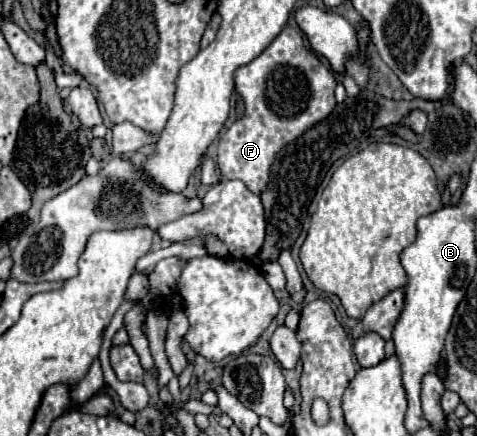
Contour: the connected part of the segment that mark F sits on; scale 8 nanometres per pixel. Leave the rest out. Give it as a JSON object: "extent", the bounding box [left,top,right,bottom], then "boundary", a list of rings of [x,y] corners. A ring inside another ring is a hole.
{"extent":[217,26,337,194],"boundary":[[[285,26],[253,62],[235,72],[235,90],[245,102],[245,114],[219,138],[217,166],[221,174],[229,180],[237,178],[251,192],[261,194],[275,154],[335,108],[335,86],[337,80],[327,62],[305,48],[299,32]]]}

